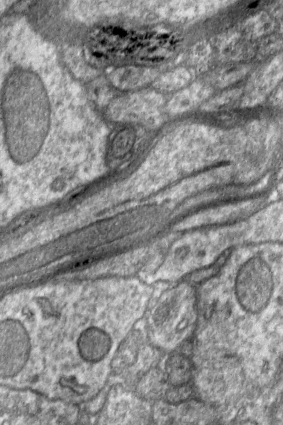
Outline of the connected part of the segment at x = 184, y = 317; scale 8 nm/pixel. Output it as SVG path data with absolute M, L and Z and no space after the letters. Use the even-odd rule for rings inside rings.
M186 279L168 287L162 292L151 310L146 310L146 337L148 342L165 355L175 353L179 346L194 336L198 314L196 310L196 286Z

